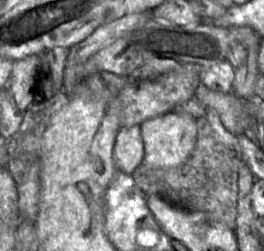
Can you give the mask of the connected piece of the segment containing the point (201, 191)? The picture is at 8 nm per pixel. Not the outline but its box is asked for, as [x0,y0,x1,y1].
[132,116,238,230]

